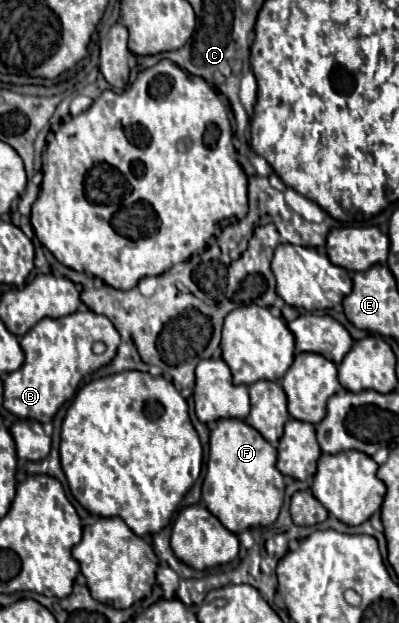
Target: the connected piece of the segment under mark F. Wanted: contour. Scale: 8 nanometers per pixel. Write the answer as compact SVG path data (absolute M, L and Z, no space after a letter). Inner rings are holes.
M220 419L210 431L208 469L202 483L202 501L220 523L240 533L250 527L272 525L284 499L284 477L276 469L276 449L246 421Z

